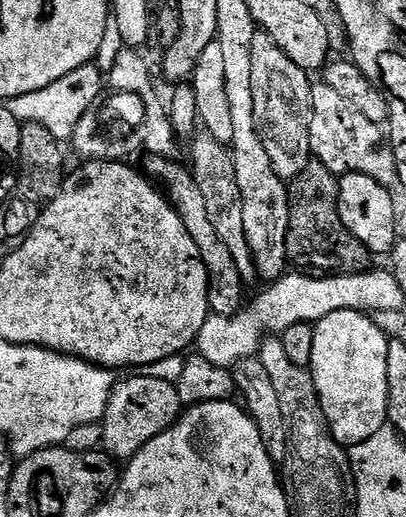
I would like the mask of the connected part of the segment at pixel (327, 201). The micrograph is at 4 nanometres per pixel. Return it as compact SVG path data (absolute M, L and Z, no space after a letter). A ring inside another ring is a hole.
M318 162L300 167L299 181L290 185L294 197L291 206L291 229L287 254L299 264L312 264L312 269L323 274L365 272L372 267L373 254L345 226L339 213L339 176Z

